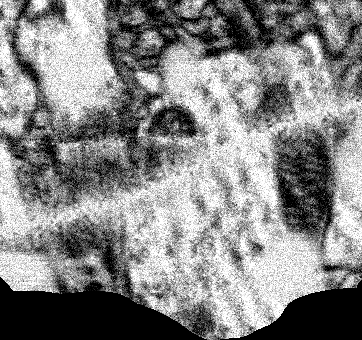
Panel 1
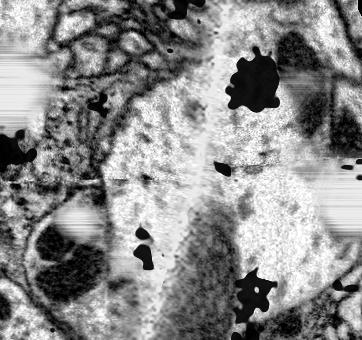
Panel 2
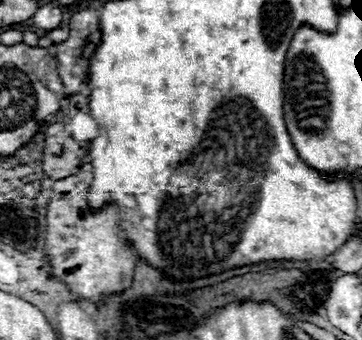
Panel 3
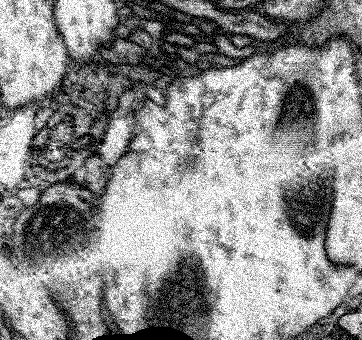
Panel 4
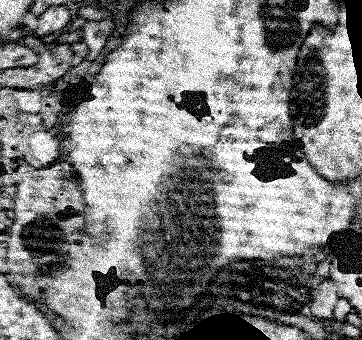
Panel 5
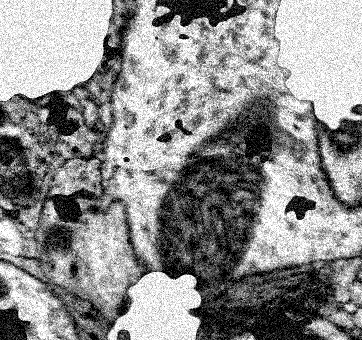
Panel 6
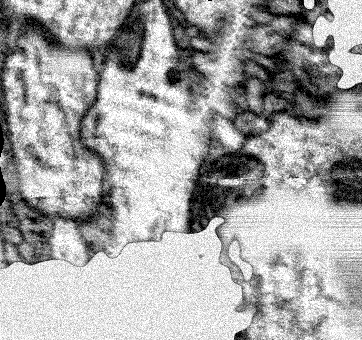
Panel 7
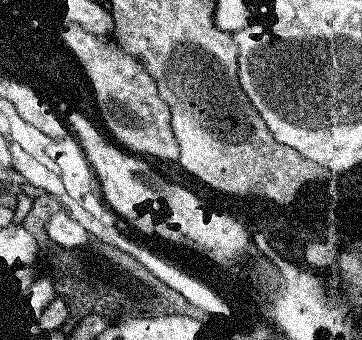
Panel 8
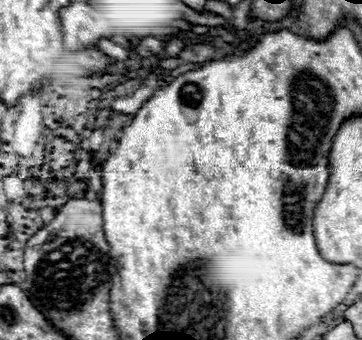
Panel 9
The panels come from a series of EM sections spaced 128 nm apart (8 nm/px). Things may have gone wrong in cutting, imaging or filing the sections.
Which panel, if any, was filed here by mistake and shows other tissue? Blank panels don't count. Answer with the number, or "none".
8

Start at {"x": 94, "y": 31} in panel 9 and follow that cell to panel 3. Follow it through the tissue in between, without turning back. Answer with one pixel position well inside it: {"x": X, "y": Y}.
{"x": 49, "y": 18}

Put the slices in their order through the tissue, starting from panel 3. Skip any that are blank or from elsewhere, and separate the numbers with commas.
3, 6, 5, 2, 9, 4, 1, 7

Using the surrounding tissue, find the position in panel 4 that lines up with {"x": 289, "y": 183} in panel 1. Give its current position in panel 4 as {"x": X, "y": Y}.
{"x": 290, "y": 194}

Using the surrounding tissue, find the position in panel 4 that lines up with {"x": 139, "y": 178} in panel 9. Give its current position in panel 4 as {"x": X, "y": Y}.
{"x": 136, "y": 156}

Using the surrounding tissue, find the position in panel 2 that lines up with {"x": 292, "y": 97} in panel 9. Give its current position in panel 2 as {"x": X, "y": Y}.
{"x": 289, "y": 93}

